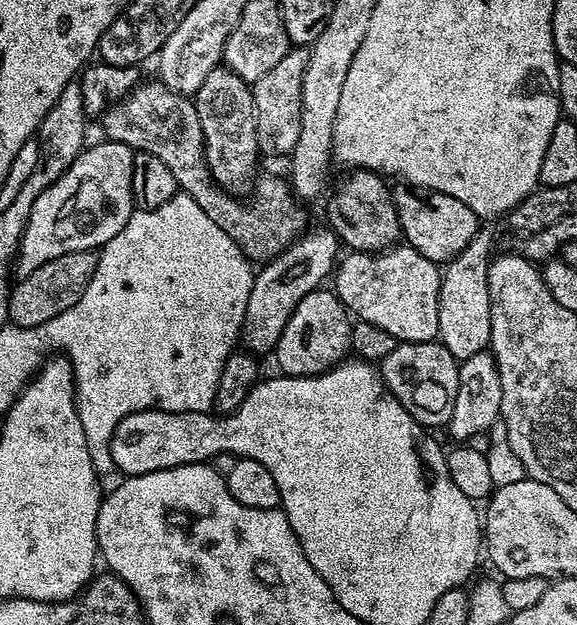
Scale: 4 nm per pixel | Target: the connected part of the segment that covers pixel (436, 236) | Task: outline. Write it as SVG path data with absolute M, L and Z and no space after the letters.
M399 182L394 185L393 195L406 247L417 250L421 258L429 258L429 262L434 264L446 266L457 258L481 227L481 217L473 214L473 210L469 210L465 202L449 194L416 190Z

